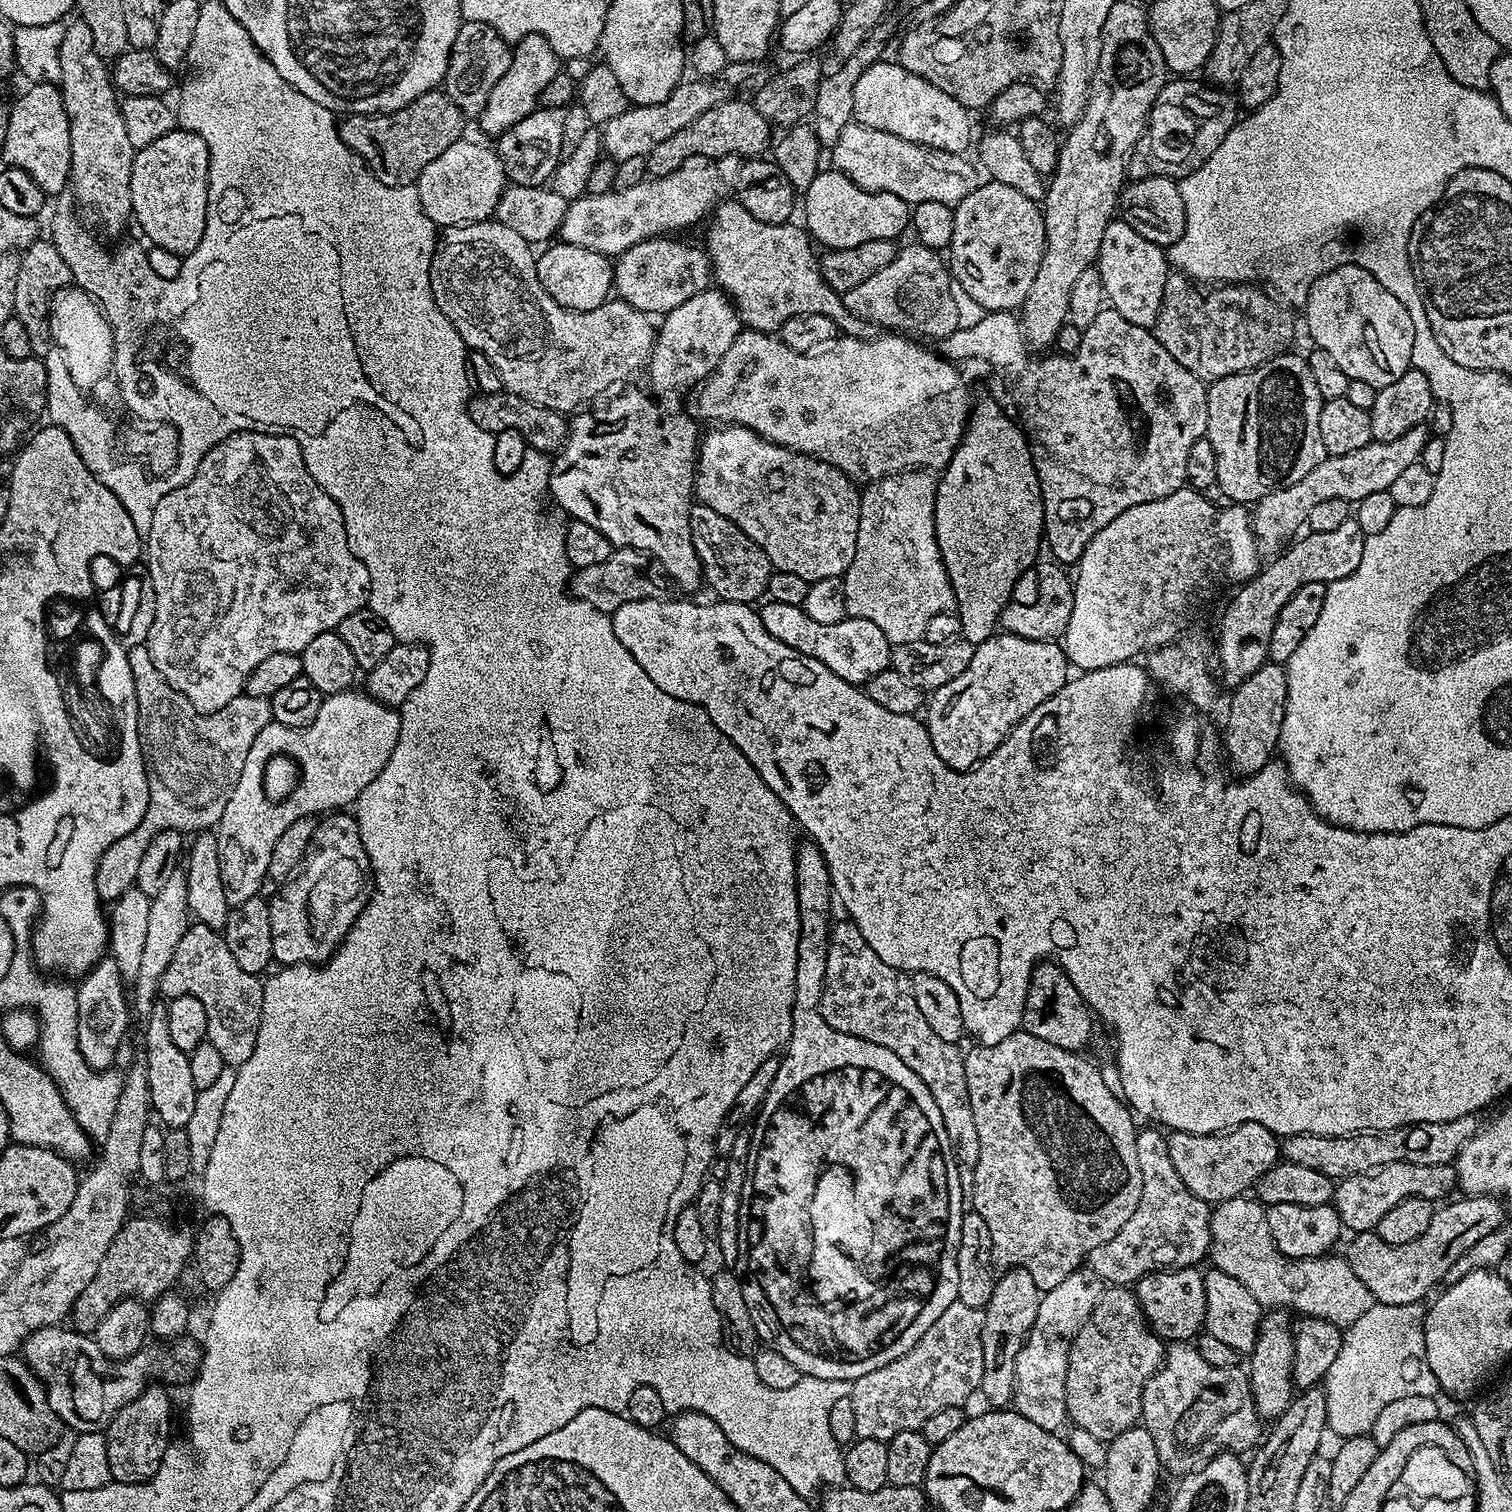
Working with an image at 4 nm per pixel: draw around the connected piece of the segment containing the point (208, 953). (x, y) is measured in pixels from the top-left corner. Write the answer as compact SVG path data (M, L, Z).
M199 922L189 923L186 934L182 934L182 942L178 942L166 974L162 974L159 991L165 1001L193 996L202 1002L208 1023L207 1043L217 1048L228 1066L242 1065L254 1054L254 1042L258 1042L258 1026L262 1022L263 993L261 977L246 974L230 954L223 935Z

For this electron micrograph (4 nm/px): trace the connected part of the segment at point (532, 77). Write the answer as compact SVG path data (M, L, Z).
M530 34L515 41L510 70L498 78L498 83L494 85L494 90L490 90L490 98L486 98L486 106L478 117L481 130L491 138L499 138L503 132L510 130L510 126L522 122L522 118L536 111L546 82L550 82L550 78L561 71L560 57L554 54L554 46L550 46L542 34Z

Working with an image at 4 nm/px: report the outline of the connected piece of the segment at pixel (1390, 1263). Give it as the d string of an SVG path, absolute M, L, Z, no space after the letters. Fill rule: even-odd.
M1464 1196L1459 1199L1441 1203L1432 1213L1430 1227L1419 1238L1414 1238L1414 1242L1390 1246L1390 1242L1382 1242L1374 1230L1358 1232L1351 1237L1352 1241L1348 1249L1343 1249L1342 1255L1348 1261L1350 1270L1354 1270L1354 1274L1358 1274L1359 1280L1366 1285L1366 1290L1370 1290L1375 1303L1419 1305L1419 1300L1444 1275L1447 1277L1451 1273L1458 1258L1465 1256L1482 1238L1486 1238L1486 1234L1505 1227L1506 1208L1497 1197Z

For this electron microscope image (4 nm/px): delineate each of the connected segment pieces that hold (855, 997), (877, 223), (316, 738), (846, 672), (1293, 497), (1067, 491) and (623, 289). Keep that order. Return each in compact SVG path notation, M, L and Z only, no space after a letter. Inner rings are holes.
M847 918L838 919L828 933L826 954L826 978L820 995L822 1018L834 1030L886 1046L890 1054L898 1054L922 1082L934 1094L938 1110L942 1114L942 1126L946 1126L946 1138L950 1138L956 1163L971 1168L978 1162L978 1130L974 1123L974 1110L970 1110L970 1090L966 1090L966 1070L963 1051L950 1042L942 1042L918 1011L914 1002L914 986L909 973L894 966L886 966L862 938L862 930Z
M822 170L814 178L814 182L810 182L810 186L803 189L802 208L803 204L803 227L817 245L825 244L823 247L828 250L862 246L862 242L875 240L896 240L906 232L910 224L910 205L902 198L889 192L868 192L865 188L859 188L849 176L835 170Z
M363 690L325 696L318 718L308 728L287 728L269 722L260 731L254 746L250 746L250 754L246 754L242 778L238 778L238 786L234 786L234 794L230 794L230 802L226 802L215 829L229 905L241 904L259 893L270 866L270 854L274 854L274 842L282 838L290 822L303 816L315 817L316 812L328 814L355 805L358 794L390 762L399 733L399 711L386 707ZM280 753L291 756L299 765L299 780L287 799L276 803L263 792L263 771L270 758Z
M773 600L761 603L758 611L762 626L766 626L766 634L770 634L774 638L778 638L778 642L786 642L786 646L822 662L822 666L826 666L834 674L838 674L838 678L842 678L847 684L867 685L868 680L874 678L874 674L882 674L882 670L886 670L892 663L893 644L886 638L886 634L882 634L882 630L878 630L878 626L874 626L874 622L866 622L866 618L848 616L842 622L834 622L830 626L826 626L822 622L814 622L814 618L810 618L810 614L806 614L801 606L786 606L786 602L774 602Z
M1419 424L1406 430L1402 438L1394 438L1394 442L1389 444L1373 442L1362 446L1362 450L1353 450L1350 454L1325 455L1324 460L1318 462L1318 466L1314 466L1314 470L1306 474L1306 478L1302 478L1302 482L1294 482L1294 486L1286 486L1266 494L1251 509L1252 534L1259 547L1283 549L1307 525L1310 509L1318 502L1330 498L1355 502L1366 498L1366 494L1387 492L1390 482L1395 482L1405 470L1418 463L1429 435L1429 429L1424 424Z
M1105 306L1098 318L1083 329L1081 346L1076 353L1044 354L1039 360L1036 357L1039 355L1024 343L1020 318L1015 311L985 311L973 324L966 324L953 327L949 336L941 338L939 355L953 362L981 360L989 364L993 374L1004 383L1032 451L1044 503L1044 540L1047 551L1048 548L1052 551L1053 561L1064 566L1075 565L1090 538L1094 538L1102 526L1118 518L1122 510L1166 498L1166 494L1185 487L1190 446L1205 439L1208 430L1208 390L1205 381L1170 358L1170 350L1166 350L1149 329L1126 322L1122 314Z
M655 238L630 246L620 256L615 257L612 269L614 292L619 299L634 306L645 314L663 314L682 306L689 298L694 298L712 283L712 263L708 261L703 247L683 244L676 238Z

